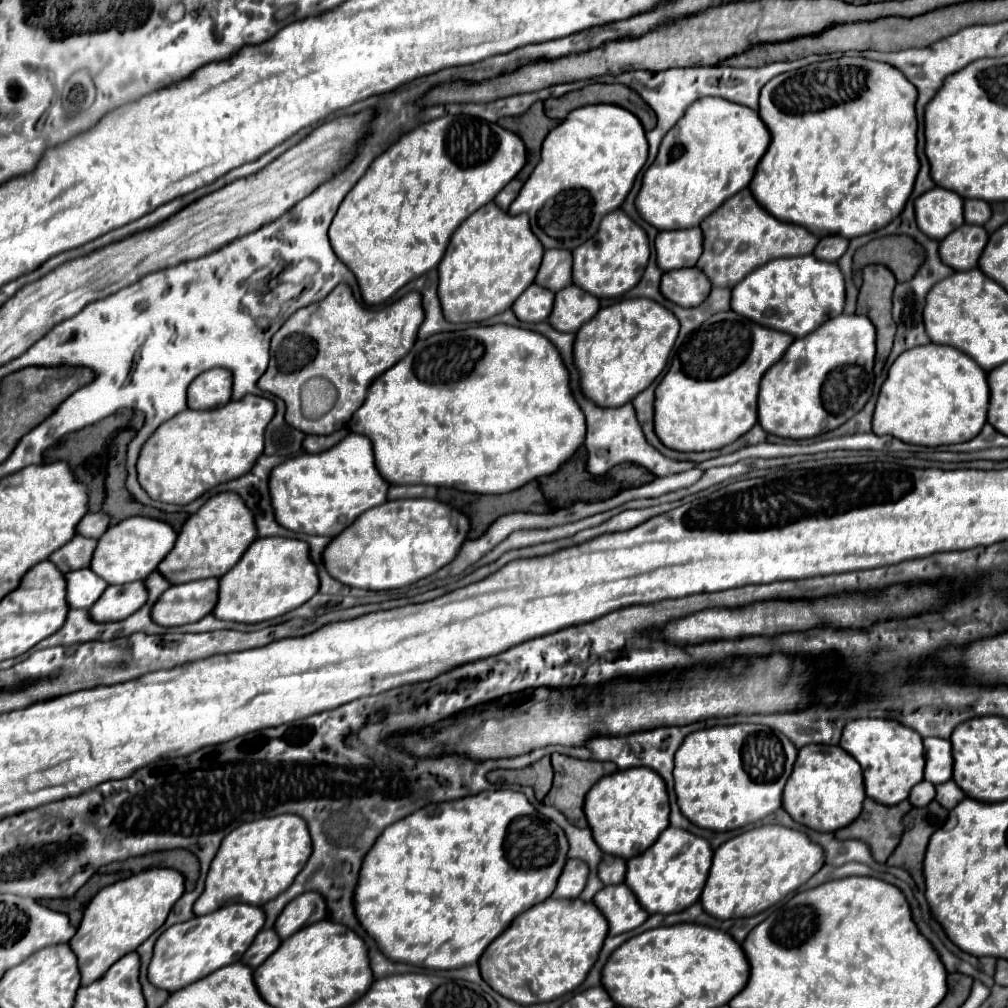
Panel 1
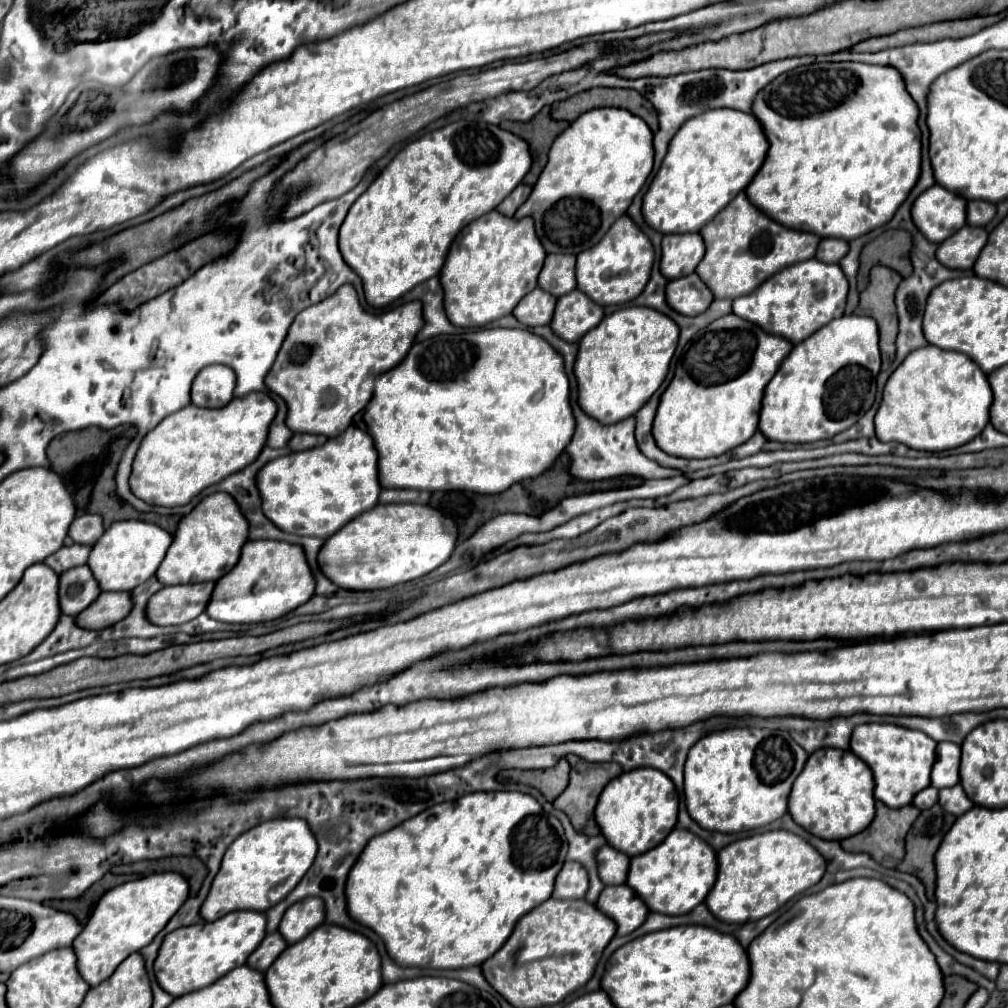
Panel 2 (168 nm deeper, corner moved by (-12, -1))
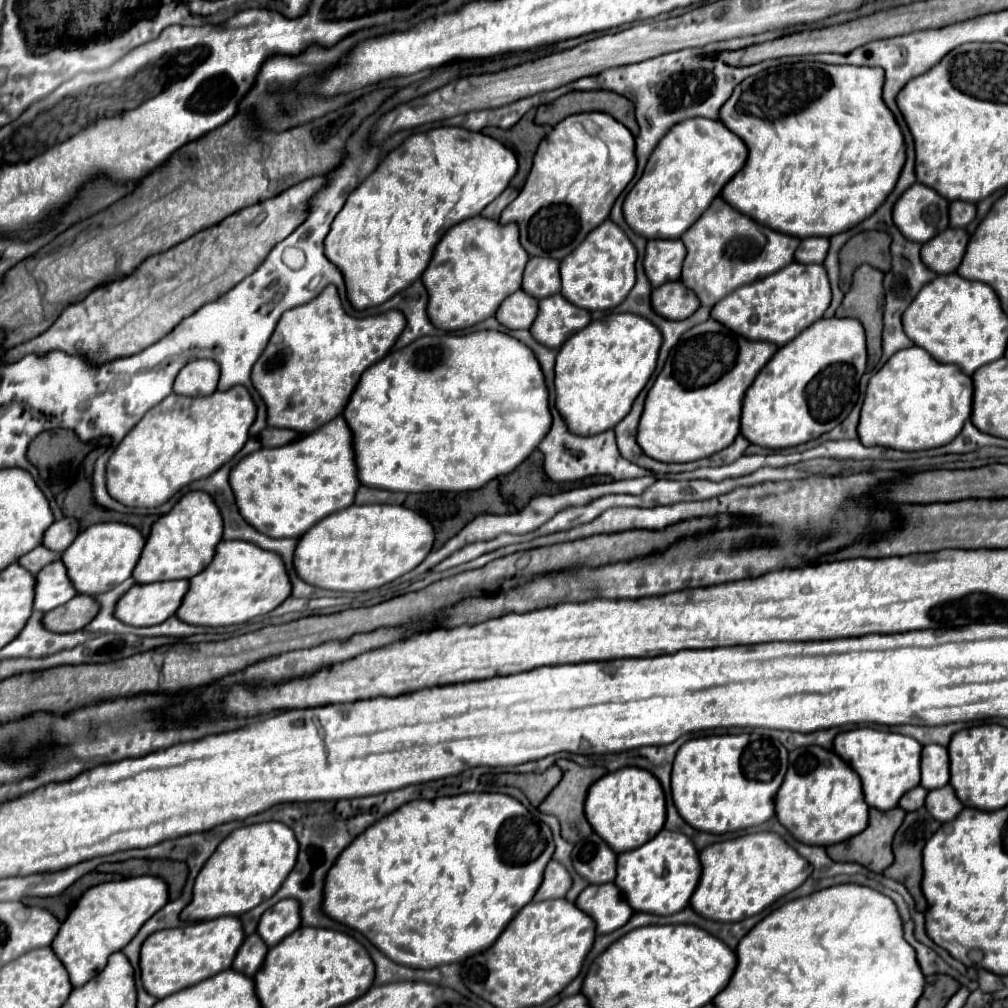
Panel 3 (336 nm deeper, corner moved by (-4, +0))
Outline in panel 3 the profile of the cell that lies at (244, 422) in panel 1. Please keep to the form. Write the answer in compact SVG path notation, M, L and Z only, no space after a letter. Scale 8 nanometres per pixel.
M233 386L225 392L215 390L209 396L181 396L175 392L169 394L165 400L161 400L161 404L151 408L139 420L137 428L133 428L113 450L105 470L109 496L125 506L141 506L141 508L161 506L183 486L191 484L193 480L205 478L213 474L217 468L221 468L221 464L227 464L247 442L249 426L253 424L253 420L255 420L255 404L245 386Z

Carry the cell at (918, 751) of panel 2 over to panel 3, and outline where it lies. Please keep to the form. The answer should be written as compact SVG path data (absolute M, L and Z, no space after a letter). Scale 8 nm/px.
M857 728L839 732L833 740L833 752L841 756L841 760L851 766L861 778L861 788L865 802L877 810L889 810L899 804L899 798L911 788L919 786L919 760L921 760L921 744L911 736L903 736L897 732L883 732L873 728Z

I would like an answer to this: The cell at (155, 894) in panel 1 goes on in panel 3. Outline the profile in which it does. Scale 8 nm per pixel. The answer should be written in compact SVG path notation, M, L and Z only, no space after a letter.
M137 876L137 878L127 878L127 880L119 880L119 882L105 882L105 884L97 884L93 888L89 888L71 908L67 920L61 924L55 940L51 942L53 952L57 954L57 958L61 960L61 964L65 966L65 970L69 972L69 980L73 986L81 986L87 980L91 980L93 976L97 976L97 972L101 972L107 964L107 958L121 950L125 944L129 944L133 940L133 936L139 932L139 928L157 912L161 910L161 906L167 904L167 884L157 878L157 876Z

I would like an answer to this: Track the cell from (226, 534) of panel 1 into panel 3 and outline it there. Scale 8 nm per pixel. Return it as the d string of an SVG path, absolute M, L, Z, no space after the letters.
M187 492L165 516L157 518L145 540L141 560L133 568L133 580L137 584L193 578L197 572L205 570L213 560L215 546L221 542L221 516L217 516L217 506L205 492Z

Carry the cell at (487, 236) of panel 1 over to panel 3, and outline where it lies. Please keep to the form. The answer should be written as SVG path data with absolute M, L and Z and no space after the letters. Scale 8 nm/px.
M475 216L473 220L449 228L439 240L429 268L421 276L429 294L429 320L441 330L463 330L493 316L499 304L521 288L527 260L529 254L519 244L515 224L503 226L495 220Z

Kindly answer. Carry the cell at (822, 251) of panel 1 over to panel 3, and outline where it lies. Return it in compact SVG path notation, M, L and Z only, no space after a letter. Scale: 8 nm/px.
M803 238L799 248L795 250L795 260L801 264L821 264L821 260L825 260L827 250L827 238Z

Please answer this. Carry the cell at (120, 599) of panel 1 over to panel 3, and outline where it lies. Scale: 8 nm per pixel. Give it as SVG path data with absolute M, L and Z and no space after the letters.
M77 594L75 598L69 600L69 604L45 612L41 622L47 630L65 634L65 632L75 632L85 628L85 624L93 620L93 614L97 614L97 604L93 604L93 598Z

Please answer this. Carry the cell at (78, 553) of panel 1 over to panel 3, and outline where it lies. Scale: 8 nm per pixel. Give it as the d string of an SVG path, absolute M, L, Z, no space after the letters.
M37 546L31 552L27 552L25 556L21 556L17 560L17 564L21 564L31 574L37 574L45 564L49 564L53 560L59 560L59 556L61 556L59 552L49 552L45 546Z

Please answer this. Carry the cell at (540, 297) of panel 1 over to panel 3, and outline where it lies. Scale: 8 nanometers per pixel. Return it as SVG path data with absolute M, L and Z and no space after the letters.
M523 290L507 296L495 312L497 322L509 330L529 328L529 324L533 324L533 316L537 316L537 300Z

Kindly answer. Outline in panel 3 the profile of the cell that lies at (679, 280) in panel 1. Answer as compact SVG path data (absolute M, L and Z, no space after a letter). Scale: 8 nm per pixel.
M677 280L653 288L651 308L665 320L685 320L699 308L699 300L681 280Z

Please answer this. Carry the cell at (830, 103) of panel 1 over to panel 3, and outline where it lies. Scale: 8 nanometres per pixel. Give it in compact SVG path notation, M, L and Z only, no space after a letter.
M795 62L795 64L779 64L773 68L767 68L755 76L745 78L741 84L737 84L737 88L733 90L733 94L729 96L729 100L721 106L719 110L719 120L733 130L747 146L749 156L745 166L737 172L737 176L733 176L729 180L729 184L723 186L721 190L721 198L725 202L729 202L729 206L733 206L737 212L747 214L749 218L757 220L759 224L773 228L775 232L787 234L787 236L795 236L795 238L809 238L809 236L835 236L841 234L853 226L857 226L861 220L869 218L879 206L881 200L885 200L885 196L889 196L889 192L895 188L895 182L901 174L903 162L905 162L905 146L903 146L903 134L895 122L895 116L891 114L889 108L885 108L885 104L881 104L881 68L871 68L871 66L833 66L833 64L823 64L823 62Z

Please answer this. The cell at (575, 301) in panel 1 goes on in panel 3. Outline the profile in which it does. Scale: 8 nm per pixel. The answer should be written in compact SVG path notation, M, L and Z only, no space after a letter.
M555 294L539 300L539 312L529 332L539 344L559 350L567 336L579 332L589 322L589 312L573 308L573 304L569 304L561 294Z

